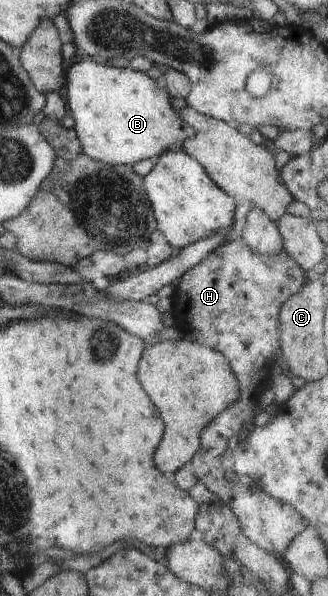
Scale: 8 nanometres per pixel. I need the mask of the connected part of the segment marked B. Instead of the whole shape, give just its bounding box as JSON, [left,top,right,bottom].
[63,57,194,164]

